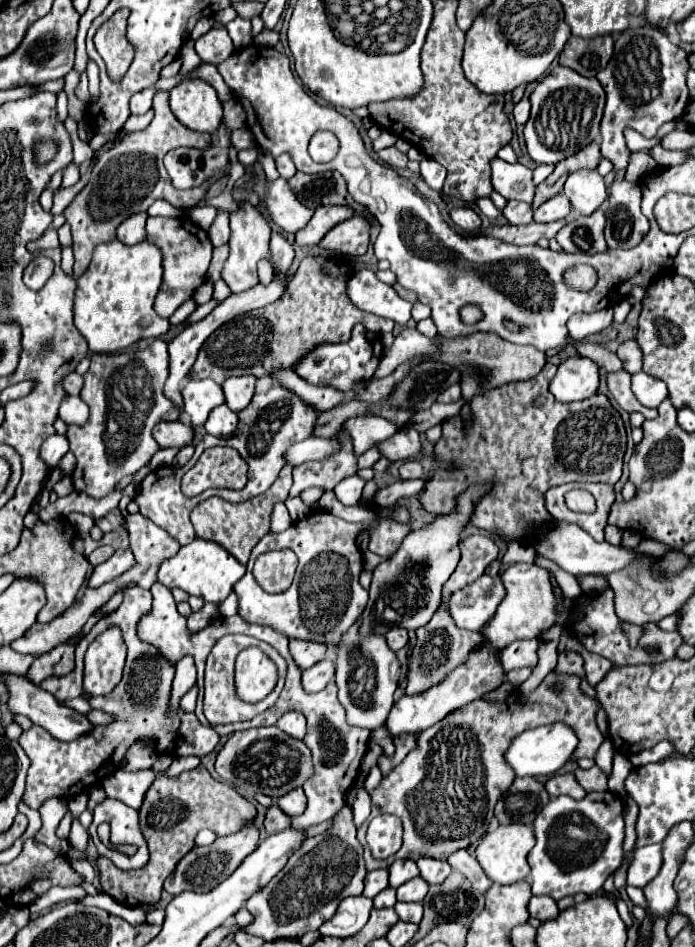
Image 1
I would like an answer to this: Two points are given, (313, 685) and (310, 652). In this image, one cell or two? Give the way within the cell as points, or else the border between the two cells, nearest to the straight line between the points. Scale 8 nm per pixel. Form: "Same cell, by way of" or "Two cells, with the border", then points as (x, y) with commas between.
Two cells, with the border (302, 670), (309, 669), (309, 667), (316, 665), (319, 661), (322, 661), (324, 658), (328, 657)

